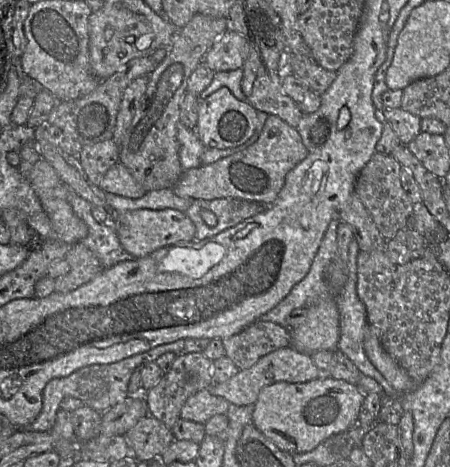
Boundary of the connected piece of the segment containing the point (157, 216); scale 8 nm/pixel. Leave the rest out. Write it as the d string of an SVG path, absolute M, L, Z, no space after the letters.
M176 209L122 211L118 215L115 232L123 248L135 259L142 258L166 246L195 240L193 222L184 212Z

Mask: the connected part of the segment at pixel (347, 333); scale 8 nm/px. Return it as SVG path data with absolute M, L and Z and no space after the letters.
M347 279L336 297L340 315L340 338L337 349L342 352L362 374L374 379L388 395L400 395L385 377L373 366L364 350L367 313L357 294L355 279Z

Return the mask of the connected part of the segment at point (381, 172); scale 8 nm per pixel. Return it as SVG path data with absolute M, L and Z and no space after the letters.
M375 153L355 182L354 194L386 241L394 239L399 231L405 230L408 219L413 216L414 206L401 184L401 169L402 165L391 155Z

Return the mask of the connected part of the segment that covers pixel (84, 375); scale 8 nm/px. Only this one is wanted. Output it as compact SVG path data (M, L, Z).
M184 339L156 346L146 352L122 359L111 364L94 364L80 368L66 377L53 378L47 382L42 393L42 408L34 421L26 427L32 431L51 431L60 404L66 397L82 400L95 411L104 412L124 401L129 396L128 384L134 370L144 363L155 362L161 355L174 353L185 354Z

